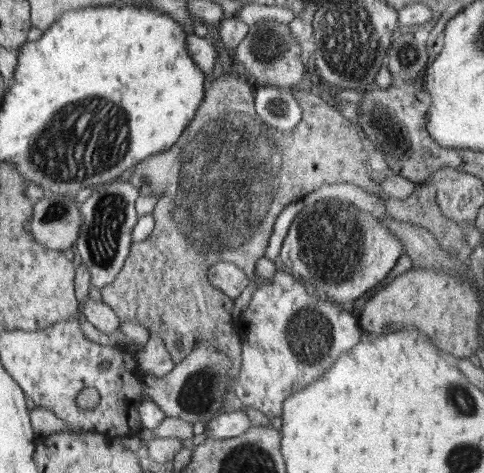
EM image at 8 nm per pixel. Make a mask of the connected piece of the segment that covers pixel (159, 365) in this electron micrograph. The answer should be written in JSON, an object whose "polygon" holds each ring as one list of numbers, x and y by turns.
{"polygon":[[156,332,150,333,148,343,135,356,139,373,156,378,169,375,176,365,164,347,164,340]]}

